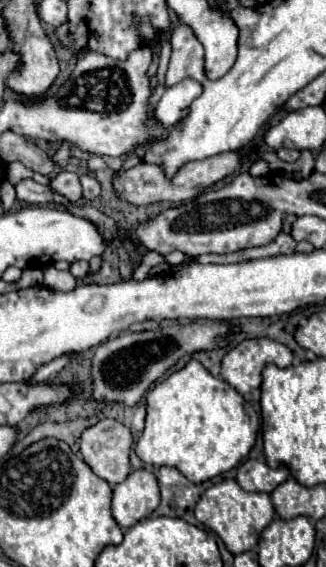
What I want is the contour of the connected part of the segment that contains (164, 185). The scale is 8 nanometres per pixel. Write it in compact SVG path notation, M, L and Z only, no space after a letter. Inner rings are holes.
M222 153L222 155L202 159L202 161L186 163L184 167L180 167L180 171L176 171L176 175L172 179L168 175L164 175L162 167L142 161L136 167L126 169L124 173L116 171L112 177L112 187L118 197L122 197L124 201L128 201L132 205L150 205L150 203L158 203L158 201L182 203L182 201L190 201L190 199L198 197L204 189L222 181L228 175L234 175L238 169L240 169L240 155L238 153Z

